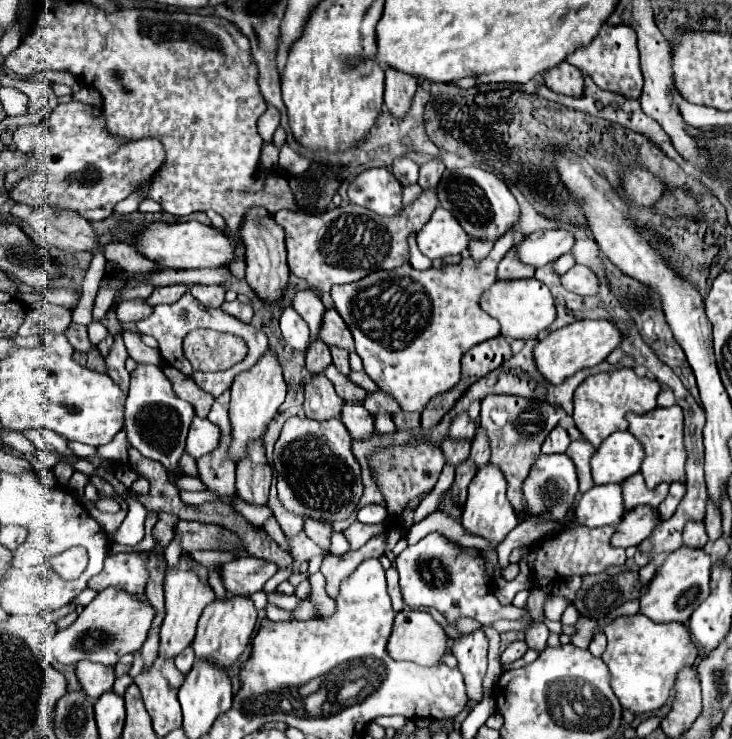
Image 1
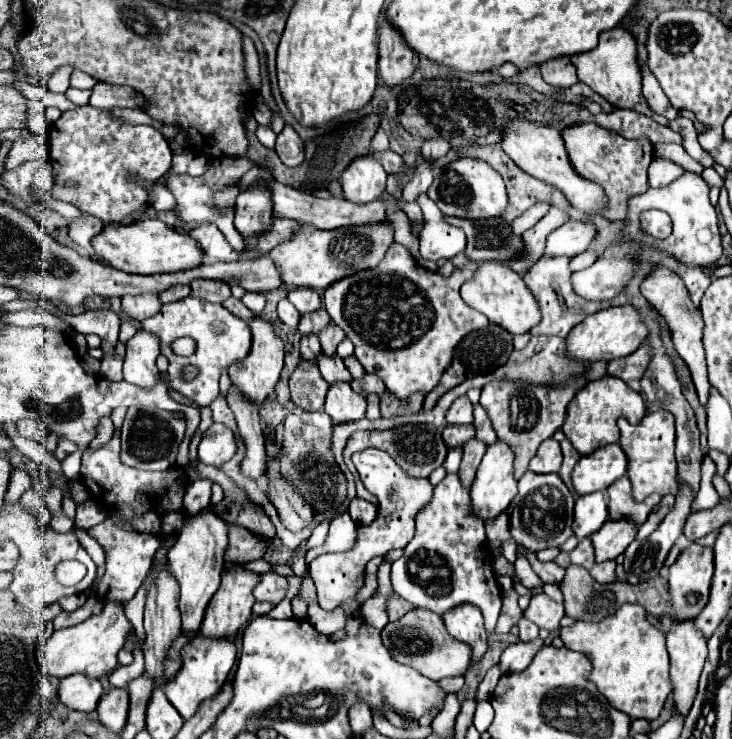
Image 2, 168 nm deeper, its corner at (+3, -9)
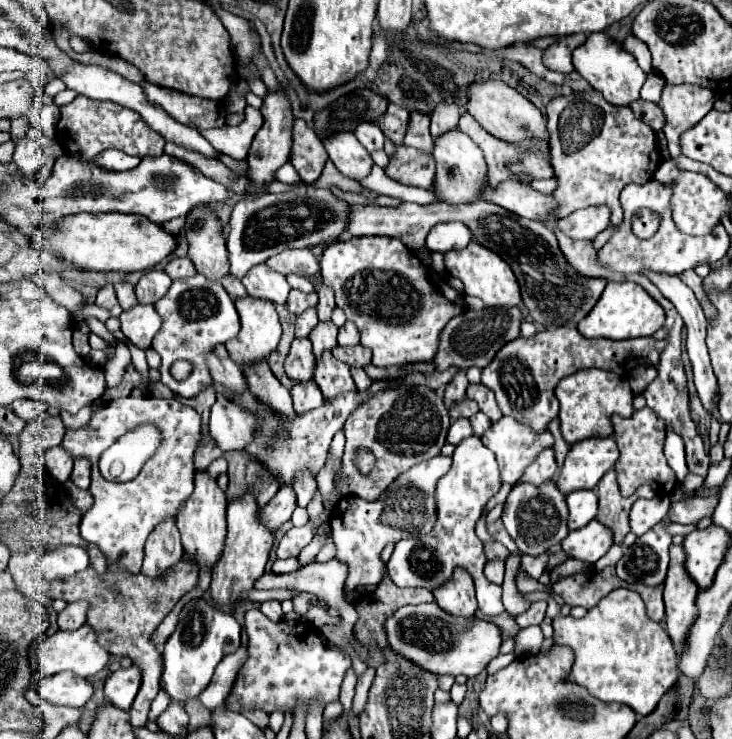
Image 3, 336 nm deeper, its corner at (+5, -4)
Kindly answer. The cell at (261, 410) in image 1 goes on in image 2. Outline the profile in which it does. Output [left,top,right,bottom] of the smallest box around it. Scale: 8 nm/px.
[229,316,283,404]

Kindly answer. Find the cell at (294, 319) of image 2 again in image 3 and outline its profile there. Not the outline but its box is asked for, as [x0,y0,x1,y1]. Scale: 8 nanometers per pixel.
[243,265,289,305]

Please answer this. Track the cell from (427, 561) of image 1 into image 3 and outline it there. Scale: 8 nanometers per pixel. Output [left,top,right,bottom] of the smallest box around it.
[387,437,505,617]

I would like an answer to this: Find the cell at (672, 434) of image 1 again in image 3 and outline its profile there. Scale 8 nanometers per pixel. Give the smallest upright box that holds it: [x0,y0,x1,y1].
[611,407,677,497]

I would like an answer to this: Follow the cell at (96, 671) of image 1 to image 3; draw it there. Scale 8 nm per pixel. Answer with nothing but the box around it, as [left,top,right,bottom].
[39,671,93,707]

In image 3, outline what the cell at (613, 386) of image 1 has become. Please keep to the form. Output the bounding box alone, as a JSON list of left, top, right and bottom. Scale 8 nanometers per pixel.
[555,369,635,445]

